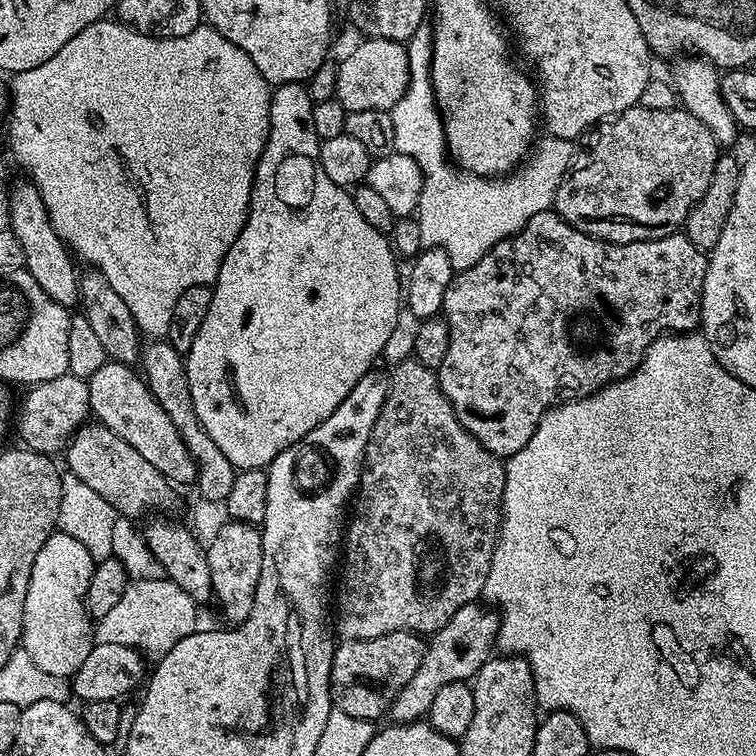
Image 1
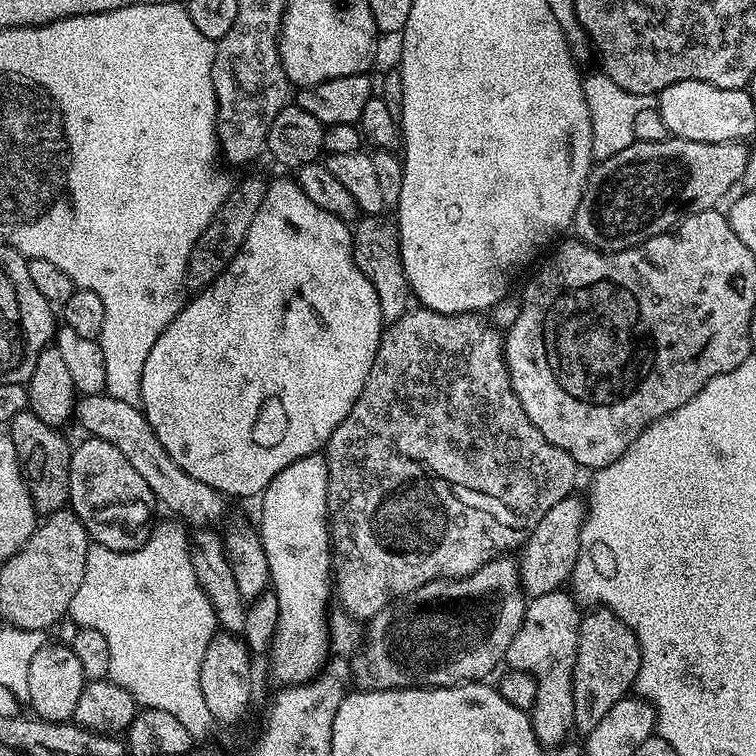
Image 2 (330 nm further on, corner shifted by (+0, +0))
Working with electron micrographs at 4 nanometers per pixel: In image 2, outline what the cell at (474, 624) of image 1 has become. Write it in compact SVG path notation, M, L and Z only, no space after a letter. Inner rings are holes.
M575 495L567 496L558 502L546 515L522 545L518 556L520 565L520 584L529 597L561 591L571 581L572 571L580 553L580 531L584 525L586 504Z

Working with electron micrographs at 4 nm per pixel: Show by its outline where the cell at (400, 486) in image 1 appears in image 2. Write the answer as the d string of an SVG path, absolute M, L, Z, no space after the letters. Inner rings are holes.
M416 306L405 312L402 318L387 325L380 337L380 345L378 346L378 354L374 358L374 366L362 386L362 394L358 394L358 402L354 402L350 414L340 423L338 430L334 430L332 437L328 439L326 445L326 459L328 461L328 515L330 517L330 539L332 542L334 592L338 600L340 596L339 607L361 622L371 621L373 616L377 616L392 601L400 599L401 596L410 595L411 592L418 590L423 584L430 583L431 580L457 580L466 574L474 574L474 570L486 566L486 562L497 560L499 556L511 553L513 551L511 548L519 549L524 541L528 539L528 535L534 530L534 526L538 526L538 522L542 522L542 518L546 515L546 510L551 510L558 502L562 502L567 496L573 495L574 489L572 487L576 484L578 465L574 462L574 458L570 458L570 454L566 454L566 450L546 442L546 438L542 436L542 430L538 430L538 426L534 426L534 422L530 422L530 418L526 416L526 410L522 410L522 402L518 402L518 396L514 394L512 389L508 367L504 361L504 336L501 329L493 328L491 323L485 321L483 324L480 320L483 319L471 312L460 312L456 316L447 316L423 306Z

